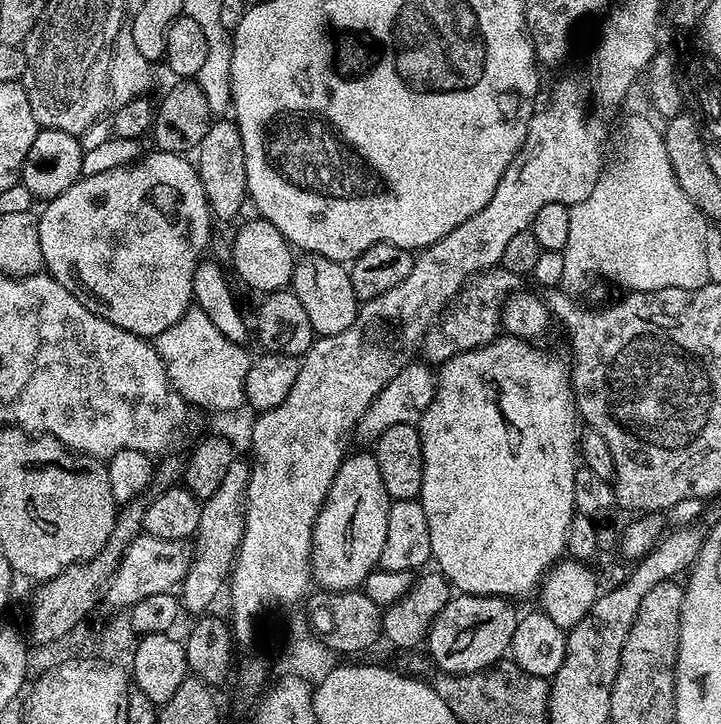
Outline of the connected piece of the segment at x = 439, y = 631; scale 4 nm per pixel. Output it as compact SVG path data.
M453 595L448 605L434 618L426 637L431 663L439 671L463 674L482 672L503 661L503 656L511 649L518 619L518 612L508 604L511 603L502 596Z

